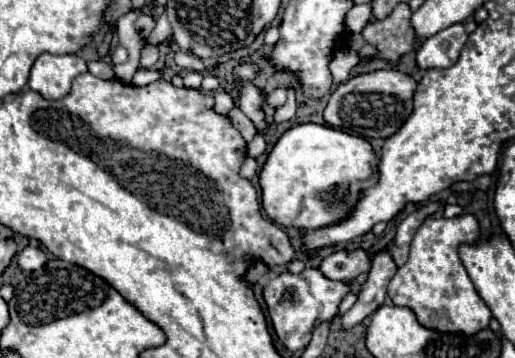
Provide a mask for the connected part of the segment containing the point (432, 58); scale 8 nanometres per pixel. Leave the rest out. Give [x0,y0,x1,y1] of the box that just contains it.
[415,24,467,70]

